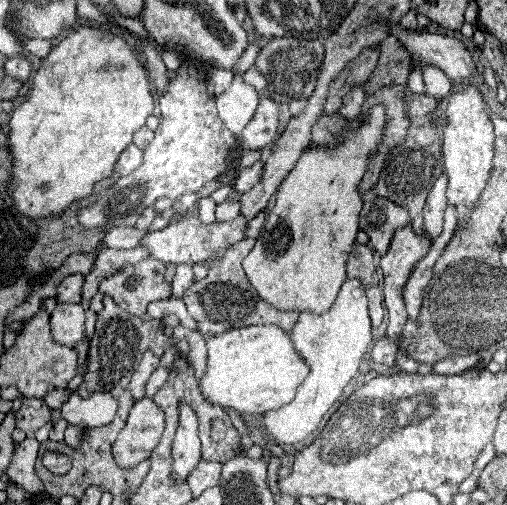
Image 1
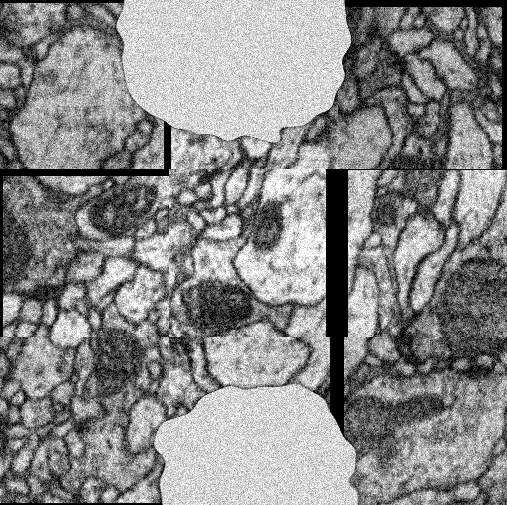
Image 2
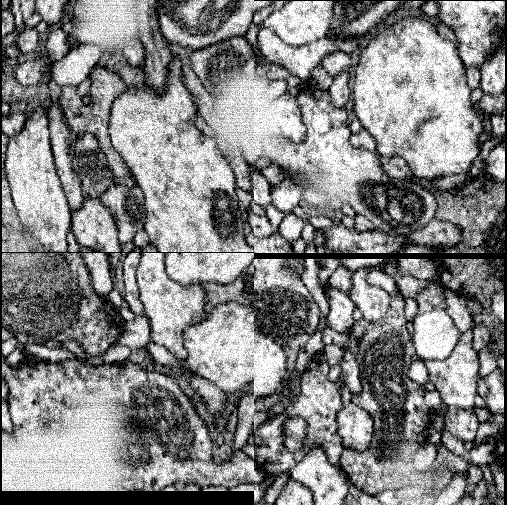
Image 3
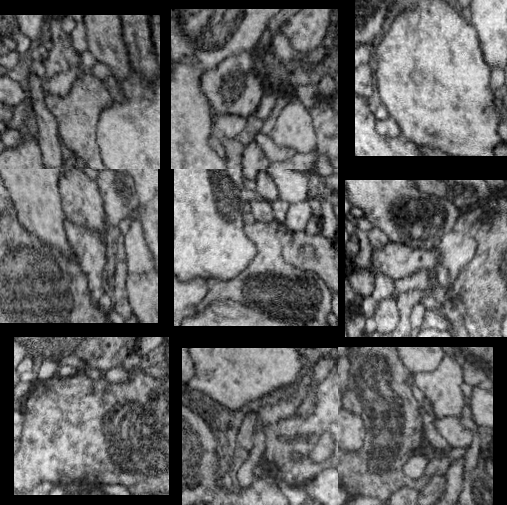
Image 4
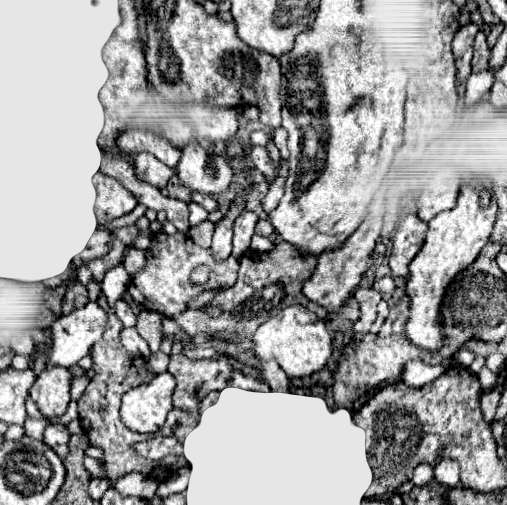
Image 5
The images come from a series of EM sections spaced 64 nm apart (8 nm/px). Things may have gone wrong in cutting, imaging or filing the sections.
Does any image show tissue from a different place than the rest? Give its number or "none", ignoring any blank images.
none

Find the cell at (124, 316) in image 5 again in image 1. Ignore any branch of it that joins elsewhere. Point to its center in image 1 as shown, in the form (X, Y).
(133, 287)

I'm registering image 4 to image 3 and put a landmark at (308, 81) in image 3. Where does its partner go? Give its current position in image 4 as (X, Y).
(316, 86)

